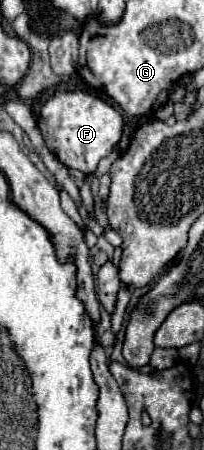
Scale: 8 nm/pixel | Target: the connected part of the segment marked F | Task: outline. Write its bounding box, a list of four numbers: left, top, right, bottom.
[37,91,125,175]

